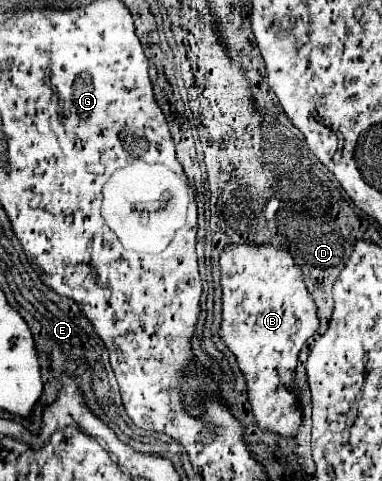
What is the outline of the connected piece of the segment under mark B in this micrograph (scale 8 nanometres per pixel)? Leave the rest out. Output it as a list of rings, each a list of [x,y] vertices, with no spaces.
[[[228,245],[220,253],[222,325],[218,337],[232,349],[248,385],[252,415],[262,431],[292,439],[302,421],[298,385],[294,381],[298,353],[318,327],[318,307],[304,285],[294,257],[274,245]]]

